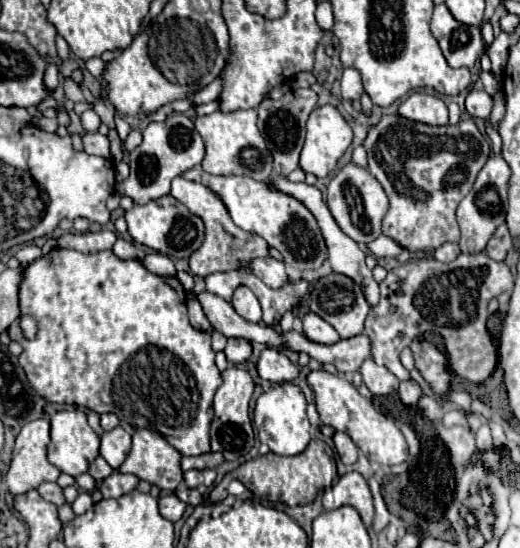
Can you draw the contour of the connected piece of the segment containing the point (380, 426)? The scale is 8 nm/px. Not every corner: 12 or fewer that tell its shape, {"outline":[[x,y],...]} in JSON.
{"outline":[[323,369],[307,383],[325,425],[369,461],[399,465],[407,443],[357,387]]}

